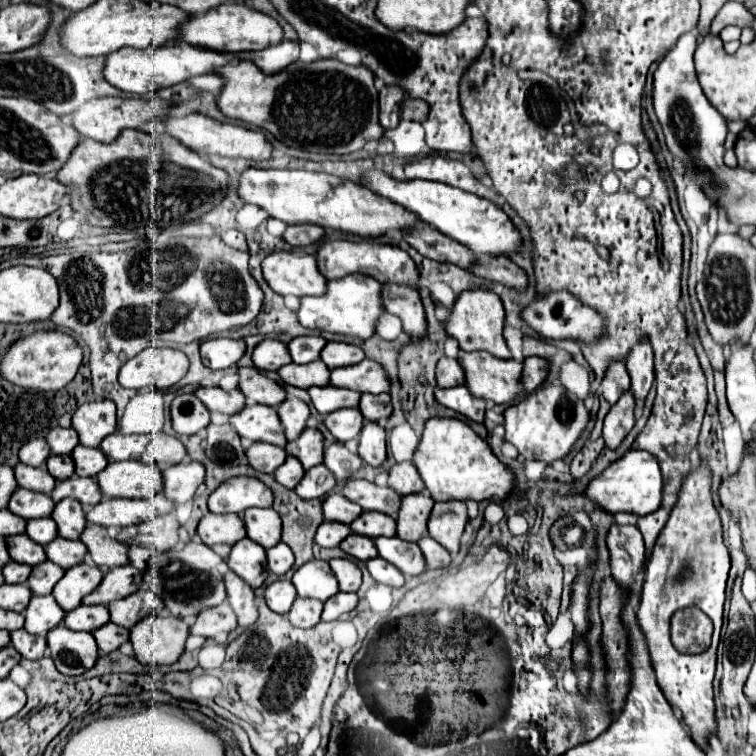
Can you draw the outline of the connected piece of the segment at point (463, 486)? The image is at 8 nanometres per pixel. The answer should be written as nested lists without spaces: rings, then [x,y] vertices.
[[[432,418],[426,422],[422,440],[414,452],[412,464],[420,472],[426,488],[434,500],[506,500],[514,476],[512,472],[492,454],[486,440],[482,440],[468,424],[456,418]]]

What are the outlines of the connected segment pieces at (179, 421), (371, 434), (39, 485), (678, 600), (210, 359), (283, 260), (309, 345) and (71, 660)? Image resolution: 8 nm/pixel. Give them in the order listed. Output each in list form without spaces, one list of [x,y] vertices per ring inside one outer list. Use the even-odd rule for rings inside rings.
[[[194,394],[176,396],[170,404],[170,418],[174,432],[184,436],[196,434],[210,424],[208,408],[198,398],[194,398]]]
[[[376,422],[364,424],[360,432],[358,456],[370,466],[380,466],[386,460],[386,432],[380,424]]]
[[[16,464],[14,466],[14,476],[20,488],[32,490],[32,492],[44,492],[50,494],[54,488],[54,478],[48,474],[46,468],[32,468],[26,464]]]
[[[702,460],[700,466],[696,470],[692,470],[686,480],[682,482],[680,494],[678,494],[678,502],[672,508],[670,520],[664,526],[664,530],[660,532],[652,556],[648,560],[646,566],[646,576],[644,576],[644,588],[642,588],[642,596],[640,596],[640,606],[638,606],[638,624],[646,636],[648,642],[648,650],[650,650],[650,660],[652,660],[652,668],[656,672],[658,678],[658,686],[664,692],[666,700],[672,706],[678,706],[684,714],[684,724],[690,728],[692,732],[692,740],[702,746],[708,742],[708,734],[716,732],[716,720],[714,720],[714,696],[712,696],[712,680],[714,680],[714,670],[716,670],[716,640],[712,642],[712,648],[704,654],[680,654],[676,652],[676,648],[670,642],[670,618],[676,610],[680,608],[688,608],[688,606],[696,606],[702,612],[706,612],[712,618],[720,618],[718,624],[722,622],[722,608],[724,608],[724,588],[726,588],[726,580],[728,580],[728,570],[730,570],[730,552],[724,544],[722,538],[722,524],[720,524],[720,514],[714,506],[712,500],[712,470],[708,468],[708,464]]]
[[[214,338],[200,344],[200,356],[206,368],[210,370],[224,370],[234,366],[246,352],[244,340],[230,340],[230,338]]]
[[[288,250],[272,252],[262,262],[262,274],[268,286],[280,296],[322,296],[326,278],[316,272],[316,258]]]
[[[300,336],[288,342],[288,350],[294,364],[308,364],[320,358],[320,350],[326,340],[322,336]]]
[[[56,626],[46,636],[50,658],[64,676],[80,676],[96,664],[98,646],[90,632],[72,632],[66,626]]]

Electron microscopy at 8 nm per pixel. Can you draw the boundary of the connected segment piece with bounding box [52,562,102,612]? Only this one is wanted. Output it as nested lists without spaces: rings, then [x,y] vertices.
[[[78,564],[64,572],[60,582],[54,586],[54,600],[68,612],[74,610],[86,594],[90,594],[102,580],[102,572],[98,566]]]

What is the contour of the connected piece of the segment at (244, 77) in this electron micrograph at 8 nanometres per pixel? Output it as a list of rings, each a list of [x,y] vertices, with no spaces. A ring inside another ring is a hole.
[[[236,60],[214,70],[224,78],[222,90],[216,94],[216,106],[226,118],[240,120],[252,128],[270,132],[276,140],[290,148],[300,148],[308,152],[322,154],[350,154],[362,150],[370,140],[382,136],[382,126],[378,122],[378,92],[374,88],[374,74],[364,66],[348,66],[338,60],[314,60],[314,62],[294,62],[282,72],[264,74],[250,60]]]

